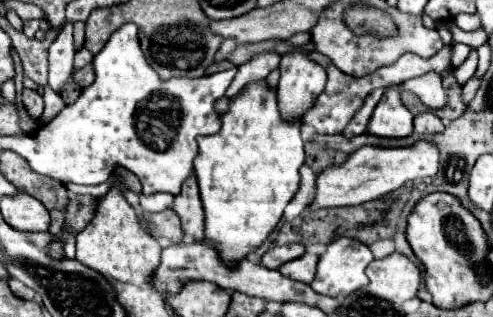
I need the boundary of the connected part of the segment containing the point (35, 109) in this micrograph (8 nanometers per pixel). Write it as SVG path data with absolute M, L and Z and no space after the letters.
M24 88L24 108L26 112L32 116L32 118L40 118L42 116L42 110L44 110L44 102L42 102L42 96L34 90L28 90Z

